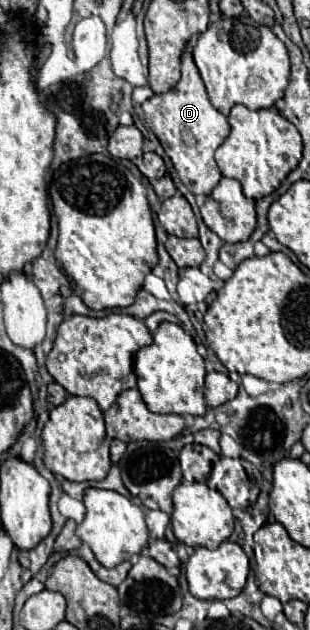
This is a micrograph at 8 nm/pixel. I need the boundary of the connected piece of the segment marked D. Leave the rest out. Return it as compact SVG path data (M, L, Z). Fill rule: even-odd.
M192 37L183 51L183 69L179 83L161 95L153 95L147 99L143 107L145 125L153 131L158 138L165 153L171 157L175 171L179 173L181 183L193 193L193 195L209 195L211 189L219 183L221 171L215 163L215 149L225 141L231 127L223 113L219 113L205 91L203 79L199 75L199 69L191 57L191 51L197 43L197 38Z

